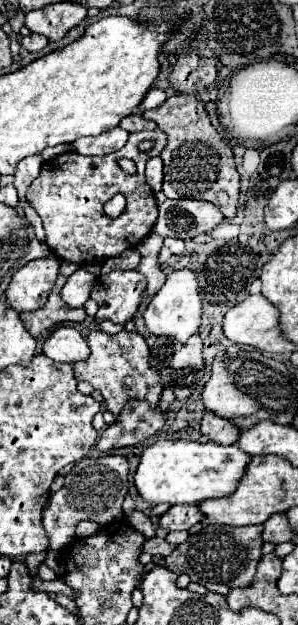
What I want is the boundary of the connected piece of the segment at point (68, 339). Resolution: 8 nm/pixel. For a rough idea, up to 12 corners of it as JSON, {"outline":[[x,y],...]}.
{"outline":[[61,326],[45,340],[43,354],[75,364],[89,358],[77,328]]}

